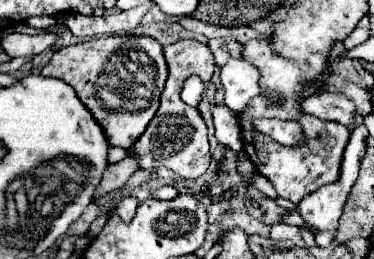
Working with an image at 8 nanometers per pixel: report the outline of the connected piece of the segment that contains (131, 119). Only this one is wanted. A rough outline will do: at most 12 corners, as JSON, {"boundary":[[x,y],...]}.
{"boundary":[[153,36],[59,48],[41,74],[75,88],[111,146],[157,112],[167,62]]}

